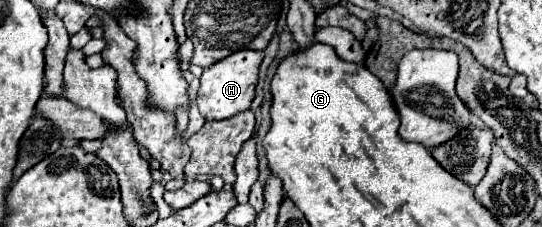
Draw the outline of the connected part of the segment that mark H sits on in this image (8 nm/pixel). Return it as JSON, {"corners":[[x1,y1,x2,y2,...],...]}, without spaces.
{"corners":[[238,51,230,57,210,65,204,69,200,77,200,89,198,89,198,109,204,119,228,119,234,117,246,109,250,109,250,103,254,99,254,87,258,83,258,67,262,63,264,53,262,51]]}

